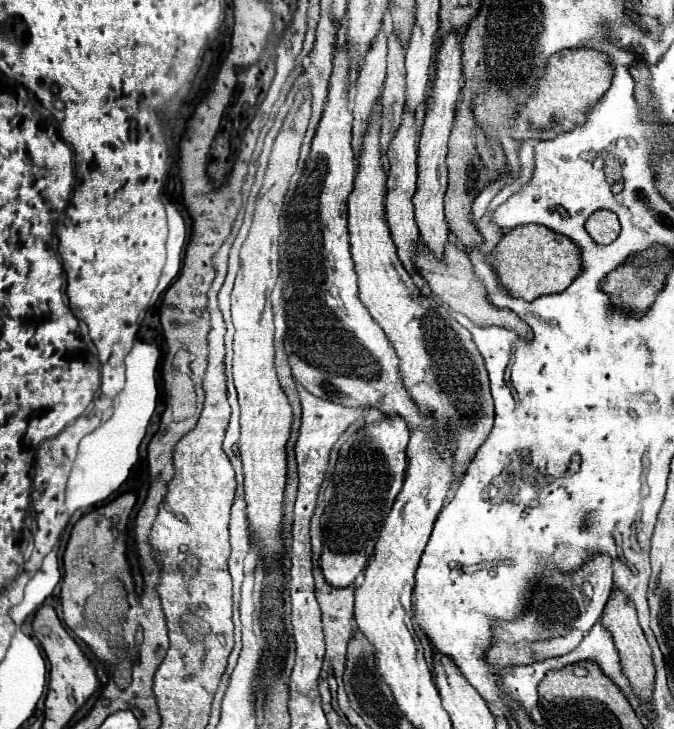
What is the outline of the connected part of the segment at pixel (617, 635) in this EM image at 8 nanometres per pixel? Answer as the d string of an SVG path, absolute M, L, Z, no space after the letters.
M613 589L611 597L607 601L607 607L603 609L601 621L603 621L603 625L607 629L611 629L615 647L617 647L619 657L621 657L623 673L627 675L635 695L639 695L643 701L649 701L651 691L655 689L655 665L651 661L651 647L649 647L649 643L647 643L647 639L643 635L643 629L639 627L637 611L635 611L635 607L631 607L631 599L627 599L627 595L623 595L623 591Z

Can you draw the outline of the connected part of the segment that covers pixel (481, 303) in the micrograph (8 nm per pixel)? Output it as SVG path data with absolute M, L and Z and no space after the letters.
M453 243L447 245L445 249L445 261L437 261L427 247L419 245L419 253L415 255L415 265L421 273L421 277L429 283L433 295L437 295L447 307L451 307L457 313L463 313L465 317L469 317L473 323L479 325L497 325L497 327L507 327L511 331L515 331L521 339L531 339L531 329L525 325L523 319L519 319L513 311L495 307L489 299L487 299L487 291L485 287L477 281L477 275L471 267L471 261L467 259L467 253L463 251L463 247L457 247Z

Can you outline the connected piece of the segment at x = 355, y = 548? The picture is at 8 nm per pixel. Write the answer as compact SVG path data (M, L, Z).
M383 415L383 419L371 425L363 425L351 433L349 439L341 445L333 475L333 499L325 507L321 551L321 571L325 581L333 587L349 587L371 557L379 533L379 523L387 519L397 491L403 485L407 443L407 423L403 423L399 415Z

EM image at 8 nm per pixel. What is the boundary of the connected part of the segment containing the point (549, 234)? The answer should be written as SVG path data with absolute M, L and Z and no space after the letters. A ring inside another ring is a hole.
M521 225L511 229L499 241L493 255L495 257L491 261L503 287L513 297L521 297L525 301L565 291L571 281L577 279L579 271L583 271L579 245L571 243L571 239L567 239L565 235L555 233L543 225Z

